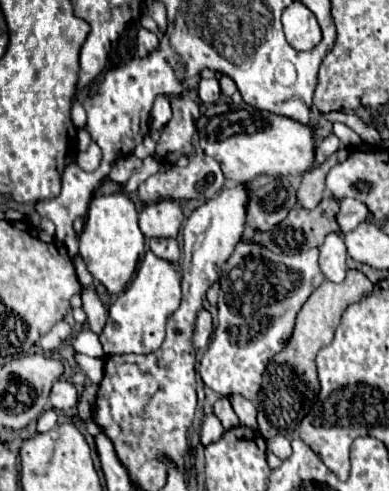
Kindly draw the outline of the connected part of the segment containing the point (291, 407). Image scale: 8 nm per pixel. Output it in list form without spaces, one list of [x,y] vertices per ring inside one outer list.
[[[347,271],[347,277],[343,283],[331,283],[325,281],[319,289],[311,293],[307,303],[301,307],[297,315],[297,325],[293,331],[293,337],[289,339],[287,347],[277,353],[263,375],[263,387],[259,393],[259,433],[265,439],[271,439],[275,435],[291,437],[295,429],[299,427],[301,419],[307,415],[307,411],[313,407],[319,395],[319,379],[317,379],[317,367],[315,367],[315,355],[321,347],[329,345],[335,329],[341,321],[343,311],[357,303],[359,299],[367,297],[373,291],[373,283],[361,273],[361,271]]]

